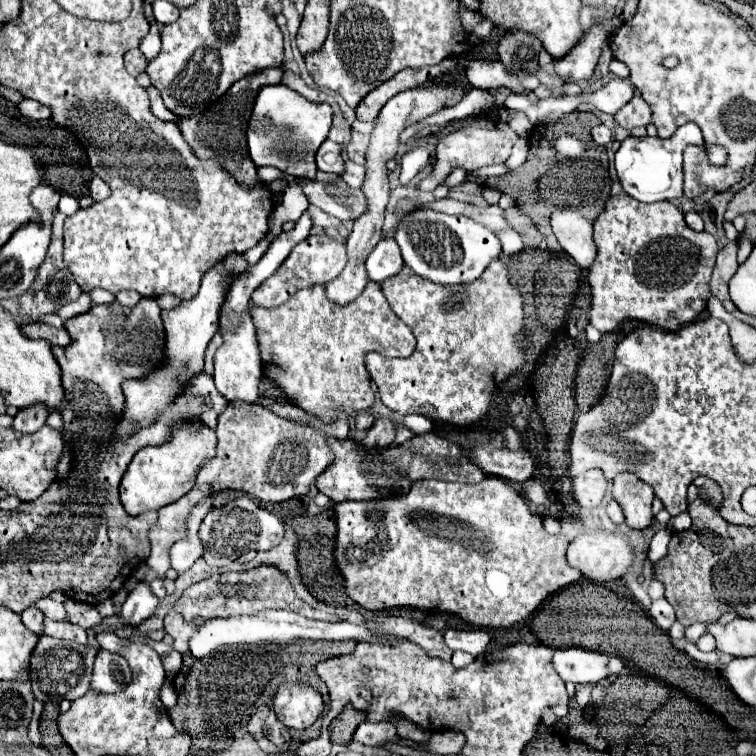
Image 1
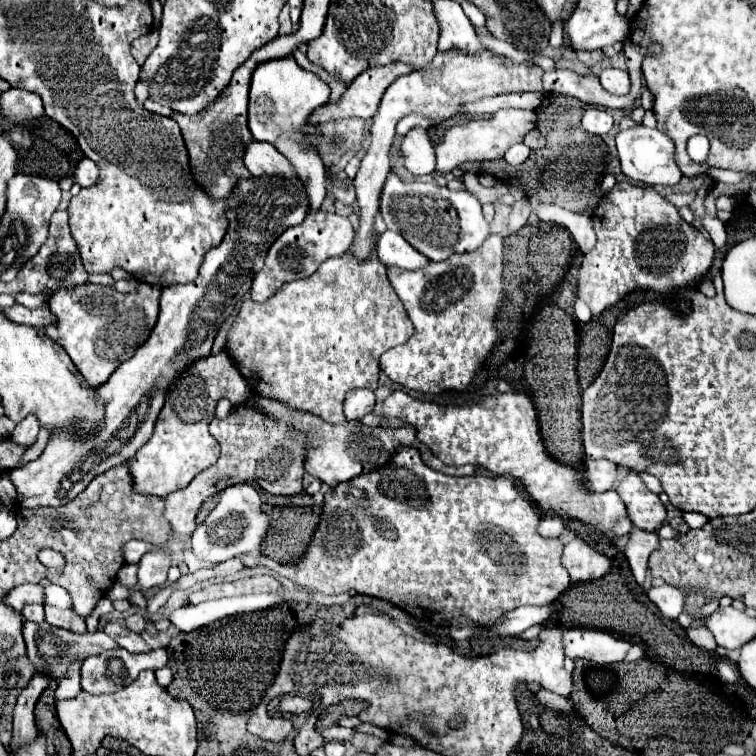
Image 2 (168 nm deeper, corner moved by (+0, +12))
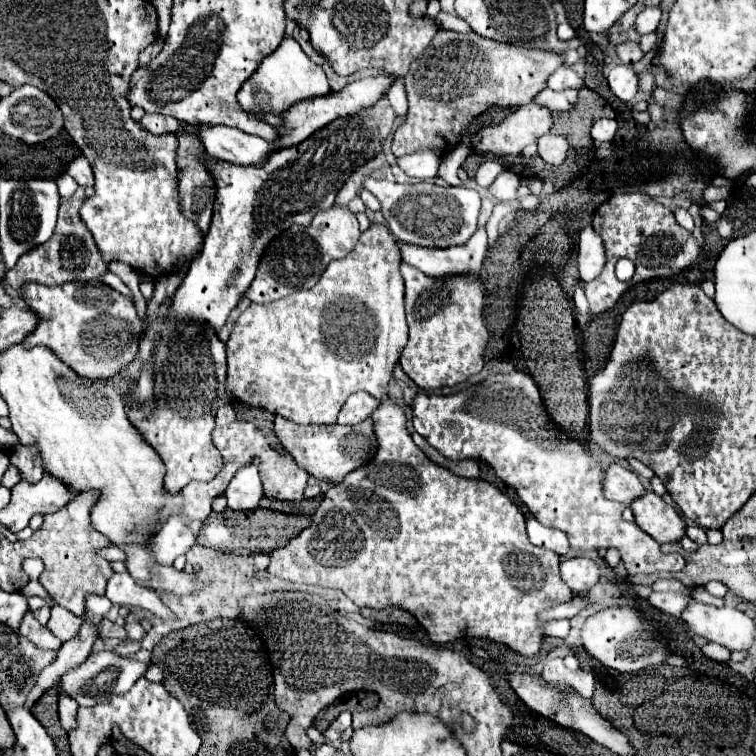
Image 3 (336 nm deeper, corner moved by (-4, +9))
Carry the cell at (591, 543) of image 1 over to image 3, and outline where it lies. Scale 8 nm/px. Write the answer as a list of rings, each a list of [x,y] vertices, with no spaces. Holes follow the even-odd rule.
[[[574,557],[560,563],[562,581],[576,593],[582,595],[582,591],[592,589],[598,583],[600,571],[598,565],[592,559],[586,557]]]

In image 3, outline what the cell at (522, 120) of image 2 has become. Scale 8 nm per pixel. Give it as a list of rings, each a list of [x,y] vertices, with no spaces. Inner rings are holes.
[[[528,103],[512,111],[500,125],[482,127],[474,137],[478,153],[518,155],[528,143],[546,135],[552,129],[552,111],[538,103]]]

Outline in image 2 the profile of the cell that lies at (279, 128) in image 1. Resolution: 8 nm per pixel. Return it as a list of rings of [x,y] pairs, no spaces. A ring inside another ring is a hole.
[[[292,56],[288,58],[280,58],[280,60],[270,60],[270,62],[264,62],[260,64],[254,74],[252,74],[252,86],[250,86],[250,104],[248,104],[248,126],[250,126],[250,132],[254,136],[254,140],[258,142],[268,142],[272,144],[280,154],[284,154],[298,170],[298,176],[300,176],[300,182],[304,182],[304,190],[306,190],[306,196],[308,196],[308,214],[320,210],[320,204],[322,200],[326,198],[326,170],[322,166],[322,160],[318,156],[318,150],[316,146],[312,144],[306,144],[304,138],[306,138],[306,126],[310,122],[310,116],[312,112],[316,112],[318,108],[322,108],[330,98],[330,88],[326,82],[322,82],[316,74],[312,72],[306,72],[302,70]]]

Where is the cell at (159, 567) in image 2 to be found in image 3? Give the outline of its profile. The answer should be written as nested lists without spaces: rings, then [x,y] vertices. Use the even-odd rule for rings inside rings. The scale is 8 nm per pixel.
[[[172,515],[162,529],[156,533],[152,551],[158,563],[172,565],[178,555],[184,555],[192,545],[196,543],[194,533],[190,527],[182,521],[180,515]]]

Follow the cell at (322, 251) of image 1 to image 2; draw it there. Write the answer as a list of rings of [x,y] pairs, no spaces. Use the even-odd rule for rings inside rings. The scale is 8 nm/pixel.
[[[322,210],[310,214],[302,224],[284,230],[284,234],[280,234],[278,240],[270,246],[264,268],[252,280],[252,288],[250,288],[252,300],[264,302],[270,296],[274,296],[274,292],[278,292],[286,282],[300,280],[314,274],[324,260],[344,254],[350,248],[352,238],[354,238],[354,228],[348,218]]]

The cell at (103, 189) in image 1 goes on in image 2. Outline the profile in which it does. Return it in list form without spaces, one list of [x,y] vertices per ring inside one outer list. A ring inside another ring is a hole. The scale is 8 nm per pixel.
[[[84,158],[84,160],[78,164],[76,172],[74,172],[74,182],[78,182],[82,188],[96,184],[96,182],[98,182],[98,168],[96,168],[96,164],[94,164],[92,160]]]

